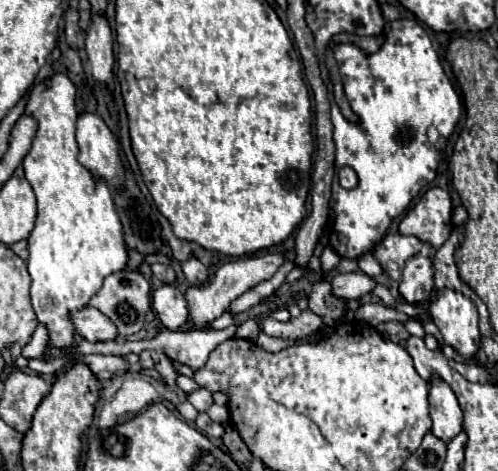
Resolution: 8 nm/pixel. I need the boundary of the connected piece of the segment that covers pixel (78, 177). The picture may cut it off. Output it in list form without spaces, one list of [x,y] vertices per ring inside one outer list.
[[[54,73],[32,87],[24,115],[32,115],[38,121],[36,135],[32,139],[32,147],[22,161],[24,177],[32,185],[38,201],[38,215],[36,225],[28,237],[30,243],[30,257],[28,257],[28,271],[32,277],[30,299],[36,311],[38,321],[48,325],[50,331],[50,345],[58,349],[66,349],[74,345],[76,333],[72,321],[68,319],[70,311],[76,311],[88,303],[88,299],[100,289],[100,283],[106,275],[122,271],[128,259],[126,243],[122,237],[120,219],[116,219],[116,211],[112,207],[112,193],[104,179],[96,177],[90,169],[86,169],[78,161],[78,143],[76,143],[76,87],[64,73]]]

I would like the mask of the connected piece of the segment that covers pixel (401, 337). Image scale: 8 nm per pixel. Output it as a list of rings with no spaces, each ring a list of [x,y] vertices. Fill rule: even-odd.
[[[400,322],[382,323],[376,329],[394,343],[406,342],[406,339],[410,336],[403,323]]]

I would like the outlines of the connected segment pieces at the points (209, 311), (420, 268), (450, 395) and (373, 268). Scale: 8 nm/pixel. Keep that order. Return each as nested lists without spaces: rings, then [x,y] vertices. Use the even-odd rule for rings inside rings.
[[[276,251],[276,253],[254,255],[254,257],[258,257],[258,259],[246,257],[246,259],[238,259],[238,261],[224,263],[208,283],[204,283],[204,285],[200,285],[200,287],[190,287],[190,289],[186,291],[186,301],[188,301],[192,325],[194,325],[196,329],[204,329],[210,321],[214,321],[216,317],[220,317],[220,315],[228,309],[230,301],[234,301],[236,297],[240,297],[240,295],[246,293],[248,289],[256,287],[260,281],[270,279],[270,277],[280,269],[280,265],[284,263],[284,255],[286,255],[286,251]]]
[[[414,255],[408,259],[402,281],[400,281],[400,295],[408,303],[424,303],[430,299],[434,289],[434,267],[428,257]]]
[[[432,375],[428,381],[428,401],[432,433],[444,441],[452,441],[462,431],[462,411],[454,391],[438,375]]]
[[[364,253],[364,255],[358,259],[358,265],[360,265],[360,269],[362,269],[364,273],[368,273],[368,275],[372,275],[372,277],[382,275],[382,267],[380,267],[380,263],[374,259],[372,253]]]

